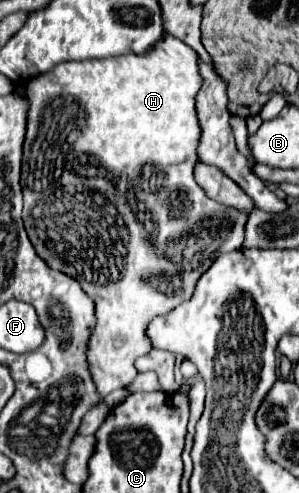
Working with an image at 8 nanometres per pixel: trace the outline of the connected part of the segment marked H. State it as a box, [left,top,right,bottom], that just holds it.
[21,35,277,397]

